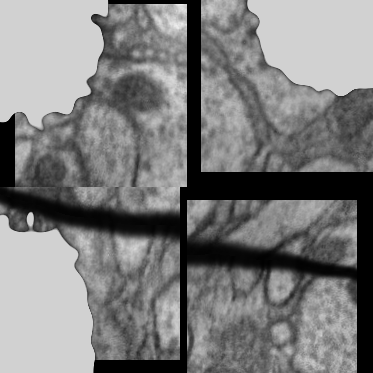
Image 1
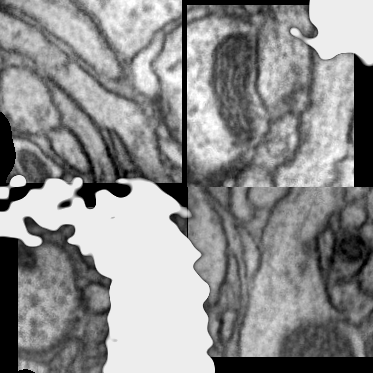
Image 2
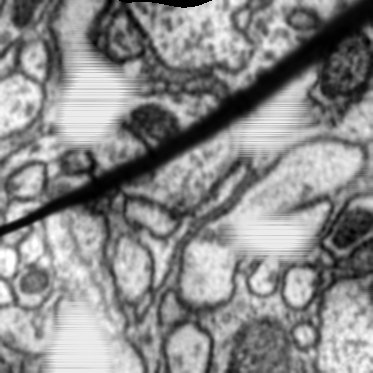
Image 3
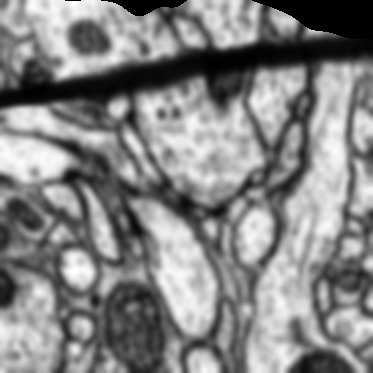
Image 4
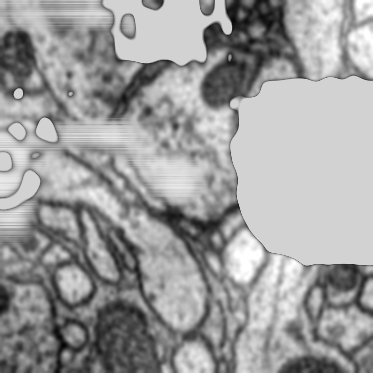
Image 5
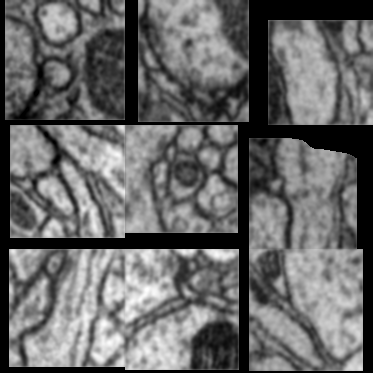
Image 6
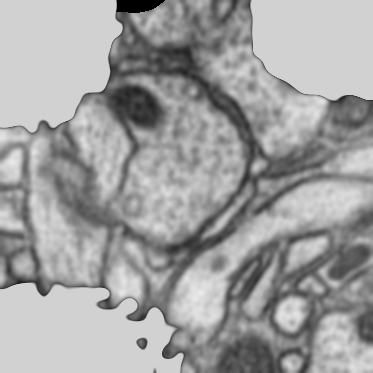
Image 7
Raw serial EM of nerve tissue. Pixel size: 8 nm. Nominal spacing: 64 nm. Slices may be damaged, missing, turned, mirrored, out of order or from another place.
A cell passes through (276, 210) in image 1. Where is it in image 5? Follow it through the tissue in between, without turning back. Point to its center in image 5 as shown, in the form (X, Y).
(172, 282)

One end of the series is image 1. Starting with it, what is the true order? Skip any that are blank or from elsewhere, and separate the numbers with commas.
1, 3, 7, 5, 4, 6, 2

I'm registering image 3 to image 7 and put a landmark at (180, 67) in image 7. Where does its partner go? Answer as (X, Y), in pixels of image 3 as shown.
(203, 85)

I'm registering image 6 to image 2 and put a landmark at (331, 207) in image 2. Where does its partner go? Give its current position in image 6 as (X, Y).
(165, 132)

